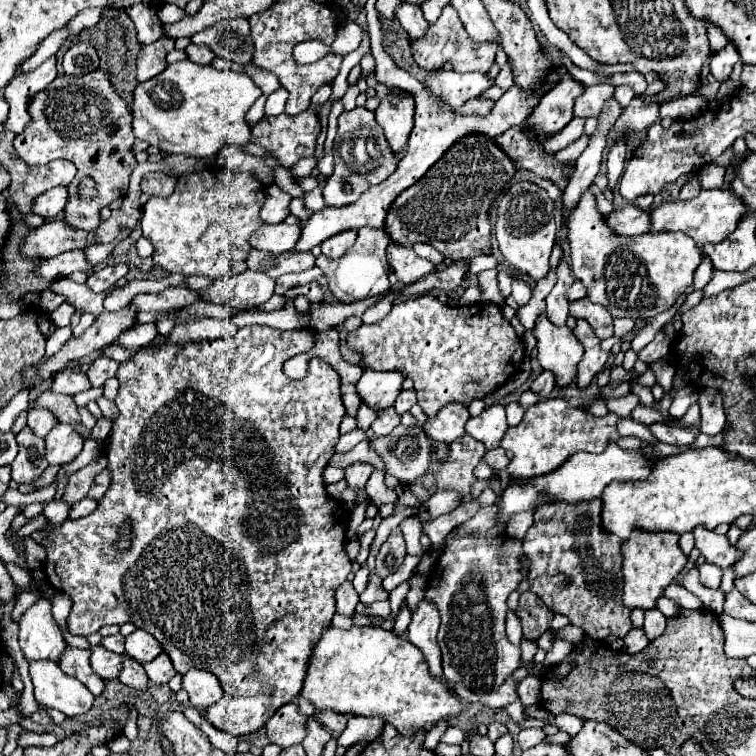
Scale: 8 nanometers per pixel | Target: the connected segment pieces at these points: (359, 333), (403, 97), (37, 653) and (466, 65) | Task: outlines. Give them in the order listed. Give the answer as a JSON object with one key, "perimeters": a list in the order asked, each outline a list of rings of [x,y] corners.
{"perimeters":[[[[424,294],[424,296],[418,296],[418,298],[410,298],[410,300],[404,300],[404,302],[396,302],[396,304],[392,306],[392,310],[390,310],[388,316],[384,316],[384,318],[382,318],[380,322],[376,322],[376,324],[362,324],[356,332],[348,334],[346,342],[348,342],[348,346],[350,346],[354,352],[362,354],[362,362],[364,362],[366,366],[370,366],[370,368],[374,368],[374,370],[398,370],[402,376],[412,378],[412,380],[414,380],[414,390],[416,390],[416,394],[418,394],[418,404],[422,406],[422,410],[424,410],[426,416],[434,416],[434,414],[436,414],[444,404],[448,404],[448,402],[458,400],[458,402],[462,402],[462,404],[470,404],[474,398],[482,398],[482,396],[486,396],[488,392],[496,390],[498,386],[502,386],[504,382],[508,382],[516,372],[520,372],[520,368],[522,368],[522,356],[524,356],[524,344],[522,344],[522,340],[516,336],[512,324],[502,316],[500,306],[496,306],[496,304],[484,304],[484,302],[478,302],[478,304],[472,304],[472,306],[440,304],[438,298],[434,298],[434,296],[430,296],[430,294]]],[[[410,92],[386,94],[376,108],[376,122],[382,126],[394,154],[400,154],[414,126],[414,96]]],[[[38,598],[18,620],[20,646],[28,662],[32,660],[54,660],[64,650],[64,638],[58,624],[52,618],[52,602]]],[[[448,4],[442,8],[442,14],[438,16],[438,20],[428,28],[426,36],[418,42],[414,42],[412,46],[412,54],[414,60],[420,68],[424,68],[426,72],[436,72],[442,70],[446,64],[452,64],[454,72],[488,72],[490,66],[494,64],[494,56],[496,56],[496,42],[476,42],[466,34],[464,24],[460,22],[456,10]]]]}

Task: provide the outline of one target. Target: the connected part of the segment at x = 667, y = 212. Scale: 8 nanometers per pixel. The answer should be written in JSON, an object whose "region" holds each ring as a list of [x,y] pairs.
{"region":[[[702,190],[692,200],[664,202],[658,208],[652,208],[650,210],[650,232],[666,232],[666,230],[684,232],[690,238],[694,238],[698,248],[702,248],[708,242],[722,242],[730,234],[730,230],[734,230],[740,214],[744,212],[746,212],[744,204],[730,190]]]}

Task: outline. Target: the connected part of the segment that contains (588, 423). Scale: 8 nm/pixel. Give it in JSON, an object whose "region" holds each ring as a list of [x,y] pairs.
{"region":[[[546,398],[538,404],[530,406],[522,418],[520,424],[510,426],[506,434],[500,440],[500,446],[510,452],[508,462],[508,474],[510,478],[532,478],[542,476],[552,470],[556,470],[562,462],[566,462],[568,456],[574,452],[586,450],[586,452],[602,452],[606,442],[614,438],[616,442],[622,442],[626,450],[634,450],[634,446],[640,446],[642,442],[638,438],[622,438],[616,430],[618,416],[614,412],[608,412],[606,416],[592,416],[582,408],[576,408],[568,404],[562,398]]]}

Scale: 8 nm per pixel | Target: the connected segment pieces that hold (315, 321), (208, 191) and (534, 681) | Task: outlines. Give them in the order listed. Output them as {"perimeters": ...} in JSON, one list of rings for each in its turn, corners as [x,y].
{"perimeters":[[[[387,293],[362,300],[362,302],[352,302],[352,304],[312,304],[312,320],[310,326],[318,332],[326,331],[328,328],[334,328],[348,316],[362,316],[362,312],[373,306],[382,296]]],[[[206,168],[202,172],[182,174],[178,178],[176,190],[168,198],[150,198],[144,204],[142,214],[142,232],[154,246],[154,262],[160,264],[168,272],[180,274],[198,274],[208,276],[212,280],[222,276],[236,276],[246,270],[246,258],[252,250],[250,236],[264,226],[260,220],[260,208],[264,204],[262,182],[258,182],[250,174],[234,174],[224,168]]],[[[532,674],[528,675],[519,682],[517,686],[517,693],[524,706],[538,704],[538,700],[540,700],[538,692],[540,692],[540,684],[542,684],[542,682],[543,680],[540,677]]]]}

